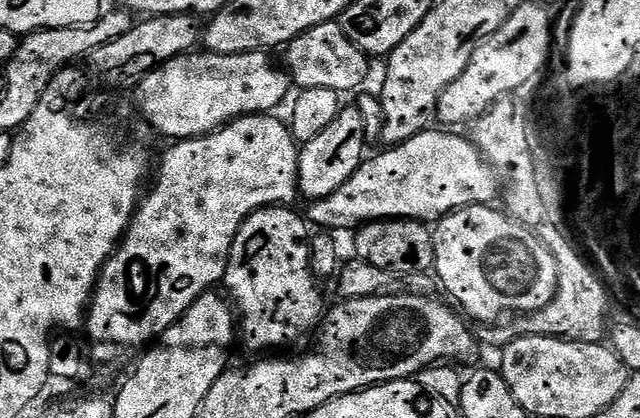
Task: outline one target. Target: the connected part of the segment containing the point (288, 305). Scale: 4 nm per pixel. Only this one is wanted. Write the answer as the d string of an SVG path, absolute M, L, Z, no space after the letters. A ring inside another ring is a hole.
M274 206L272 208L260 208L257 212L250 214L243 222L243 226L239 230L239 234L235 238L235 242L229 251L229 265L225 271L223 281L224 287L229 287L228 295L231 297L232 303L235 305L236 311L239 313L239 340L240 343L245 343L245 348L249 352L261 352L257 354L269 354L272 348L285 348L288 344L297 344L305 335L316 333L319 325L322 323L323 317L326 315L327 307L325 308L325 300L321 297L319 281L313 274L313 263L311 262L311 228L307 223L306 217L301 216L297 212L292 212L294 209L289 206Z

